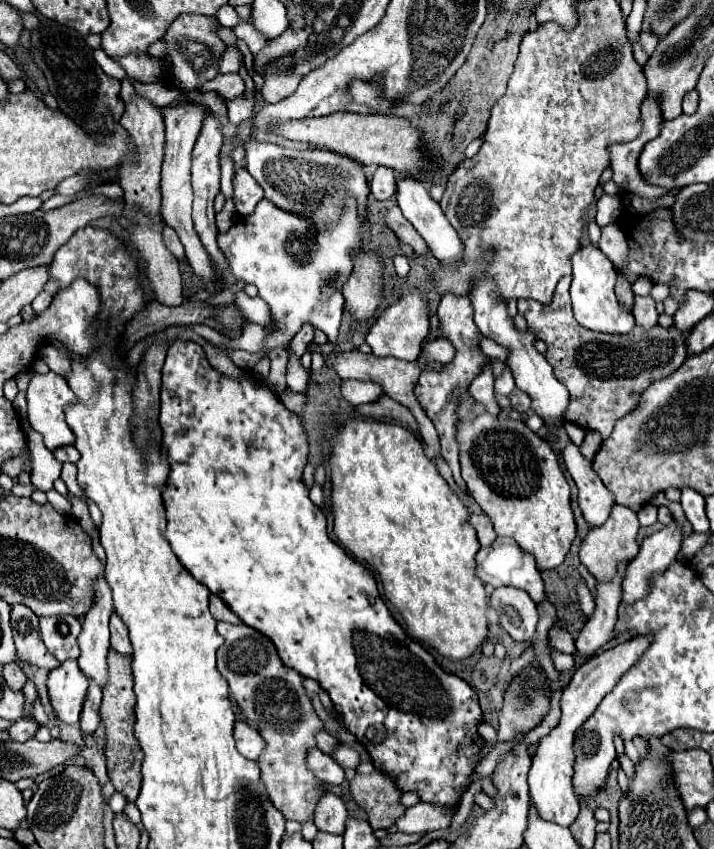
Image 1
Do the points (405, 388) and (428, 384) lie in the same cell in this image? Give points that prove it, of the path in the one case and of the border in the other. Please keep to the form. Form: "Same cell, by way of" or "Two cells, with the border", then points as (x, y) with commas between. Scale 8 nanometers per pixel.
Two cells, with the border (433, 425), (433, 422), (427, 417), (425, 410), (421, 407), (415, 395), (415, 387), (423, 371), (440, 372), (446, 367), (446, 364)

